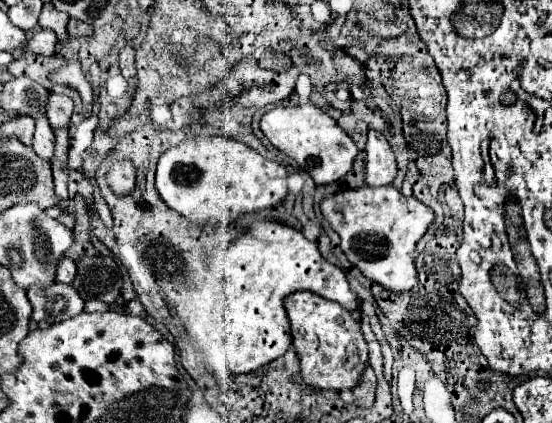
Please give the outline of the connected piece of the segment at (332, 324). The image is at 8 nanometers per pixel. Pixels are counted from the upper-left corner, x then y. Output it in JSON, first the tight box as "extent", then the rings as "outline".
{"extent":[284,292,368,390],"outline":[[[294,292],[284,300],[290,324],[292,344],[300,360],[300,376],[308,386],[326,390],[352,390],[360,384],[368,364],[368,344],[362,336],[360,322],[340,304],[314,292]]]}

